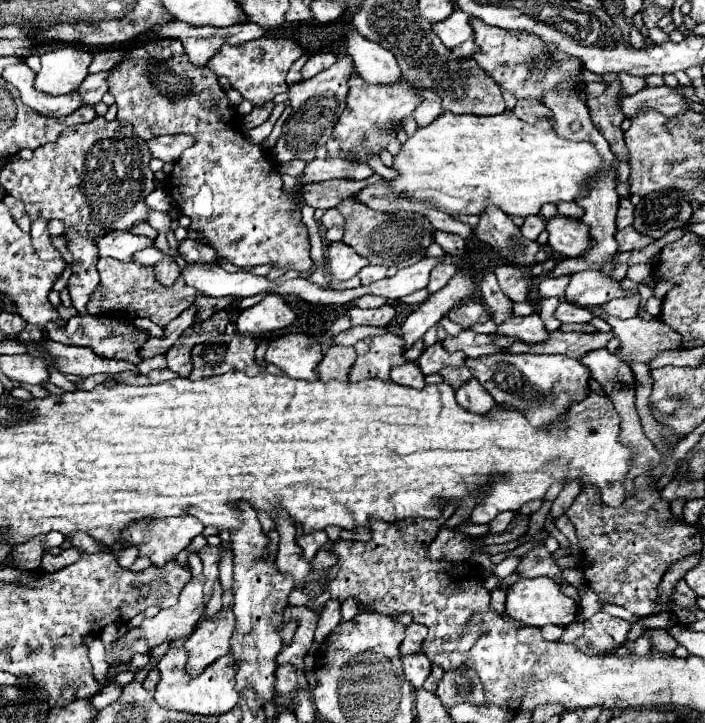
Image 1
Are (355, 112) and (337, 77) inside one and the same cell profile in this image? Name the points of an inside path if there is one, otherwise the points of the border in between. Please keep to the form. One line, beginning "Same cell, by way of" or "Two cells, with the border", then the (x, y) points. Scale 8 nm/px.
Two cells, with the border (328, 141), (333, 128), (336, 126), (338, 119), (340, 119), (340, 115), (347, 107), (348, 81), (350, 81), (353, 72), (355, 72)

